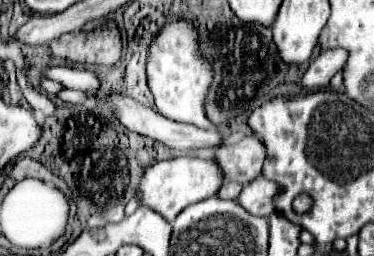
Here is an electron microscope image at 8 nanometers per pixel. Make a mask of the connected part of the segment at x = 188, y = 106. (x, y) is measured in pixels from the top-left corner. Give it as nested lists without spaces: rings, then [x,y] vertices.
[[[171,21],[167,23],[157,37],[153,39],[149,47],[149,61],[147,61],[147,79],[151,93],[155,97],[157,111],[173,121],[181,123],[191,123],[201,129],[213,127],[209,119],[205,117],[203,103],[205,103],[205,93],[211,85],[211,63],[207,63],[199,51],[195,51],[197,43],[197,33],[191,27],[191,23],[185,21]]]

